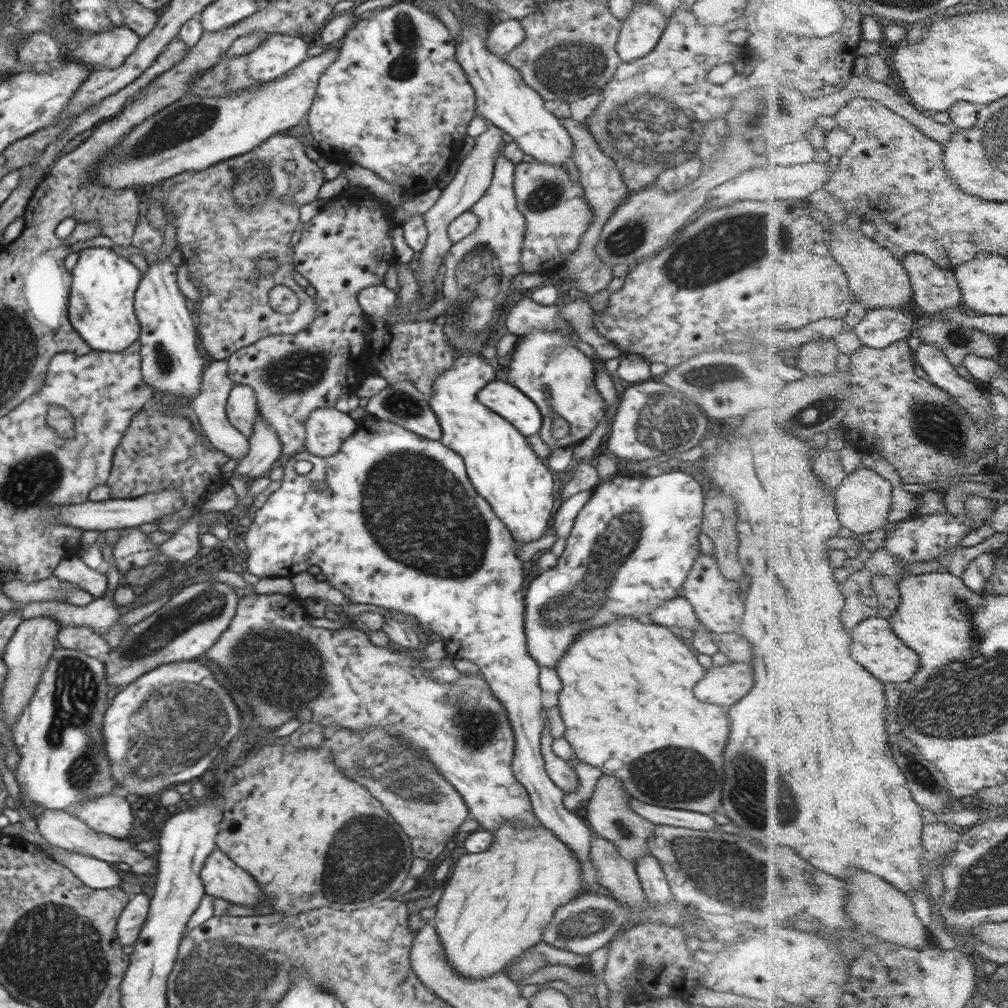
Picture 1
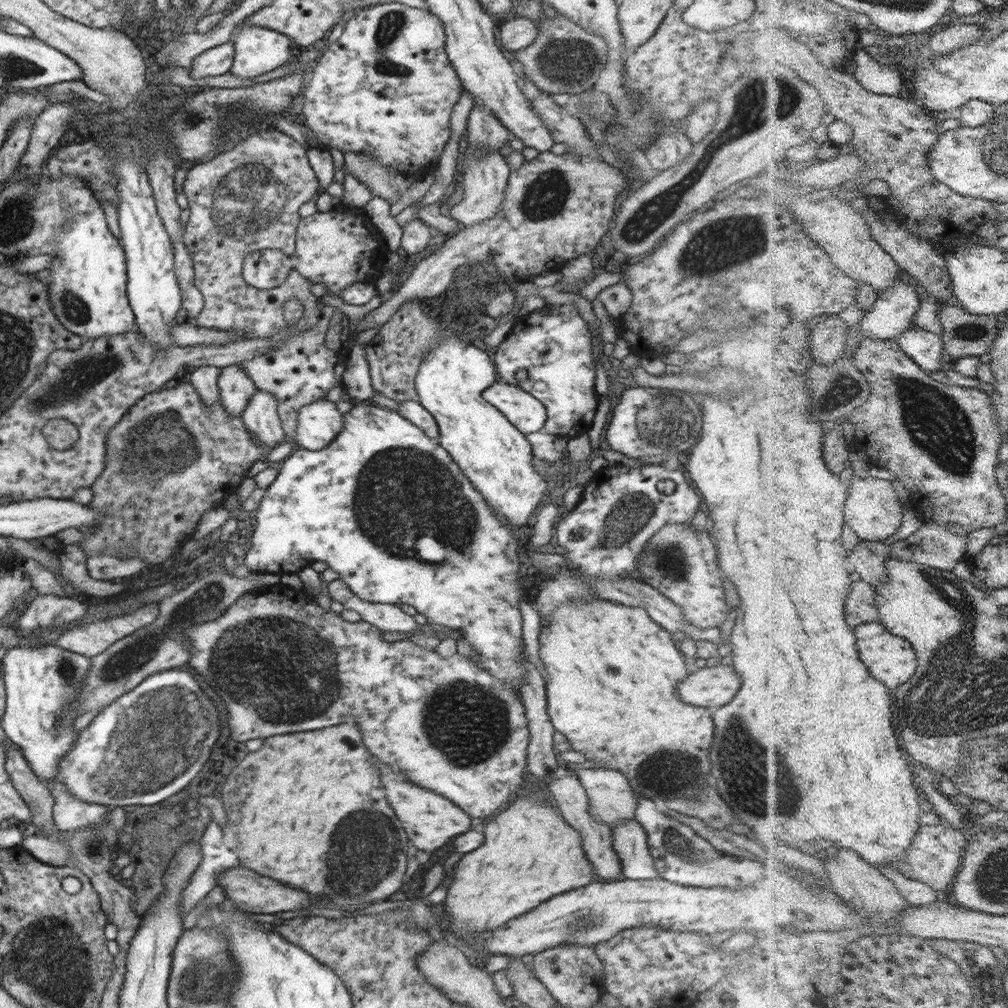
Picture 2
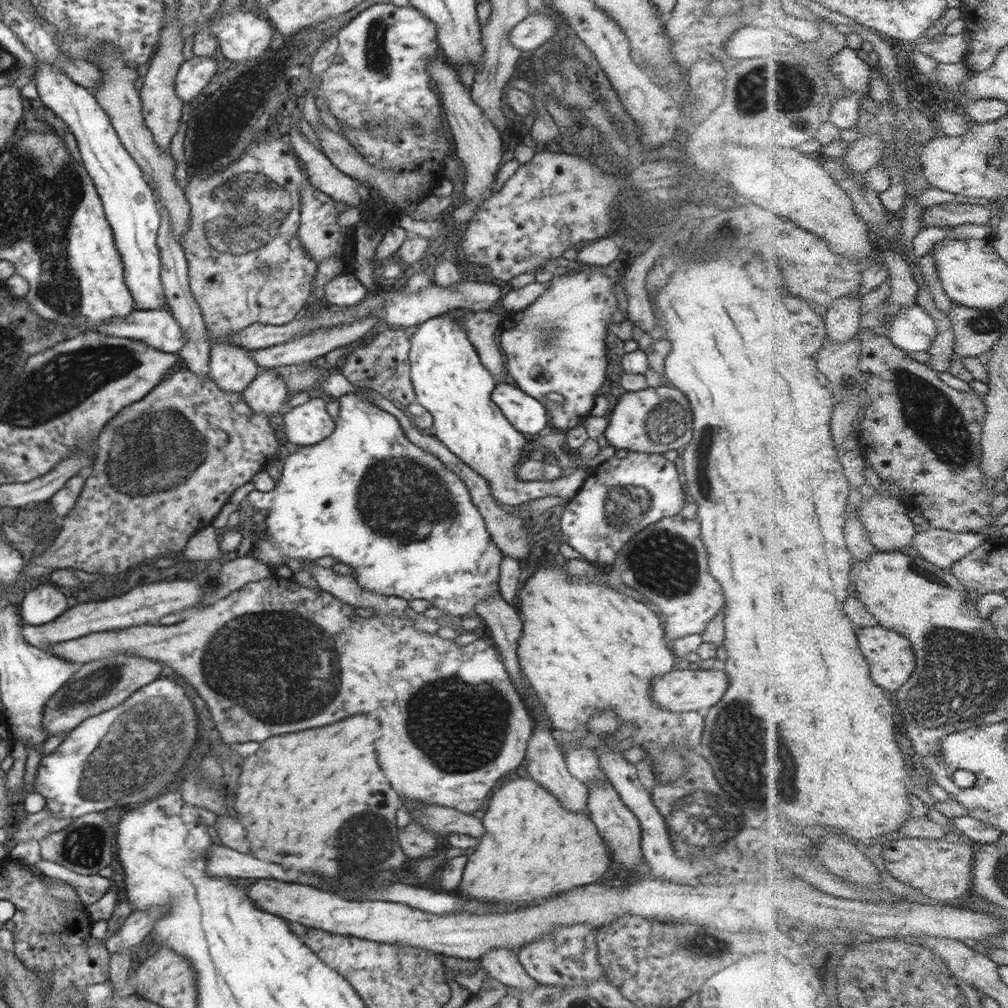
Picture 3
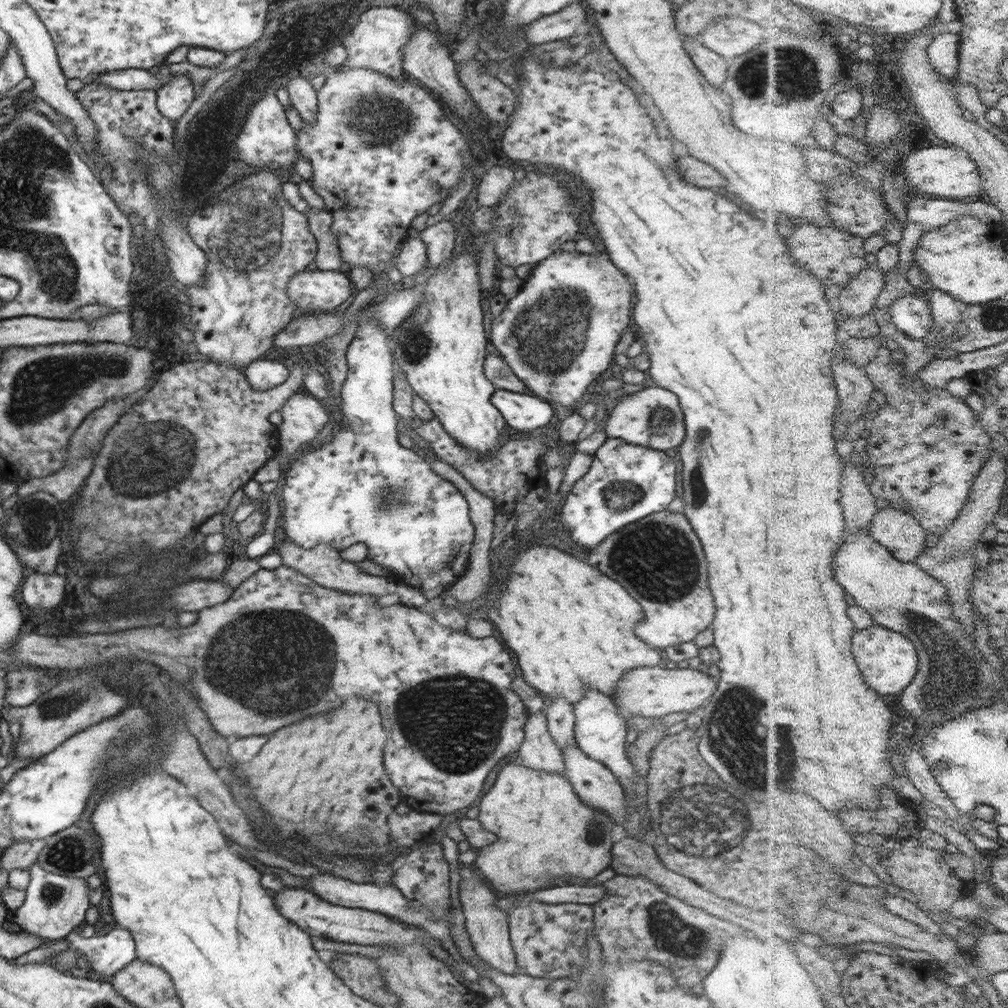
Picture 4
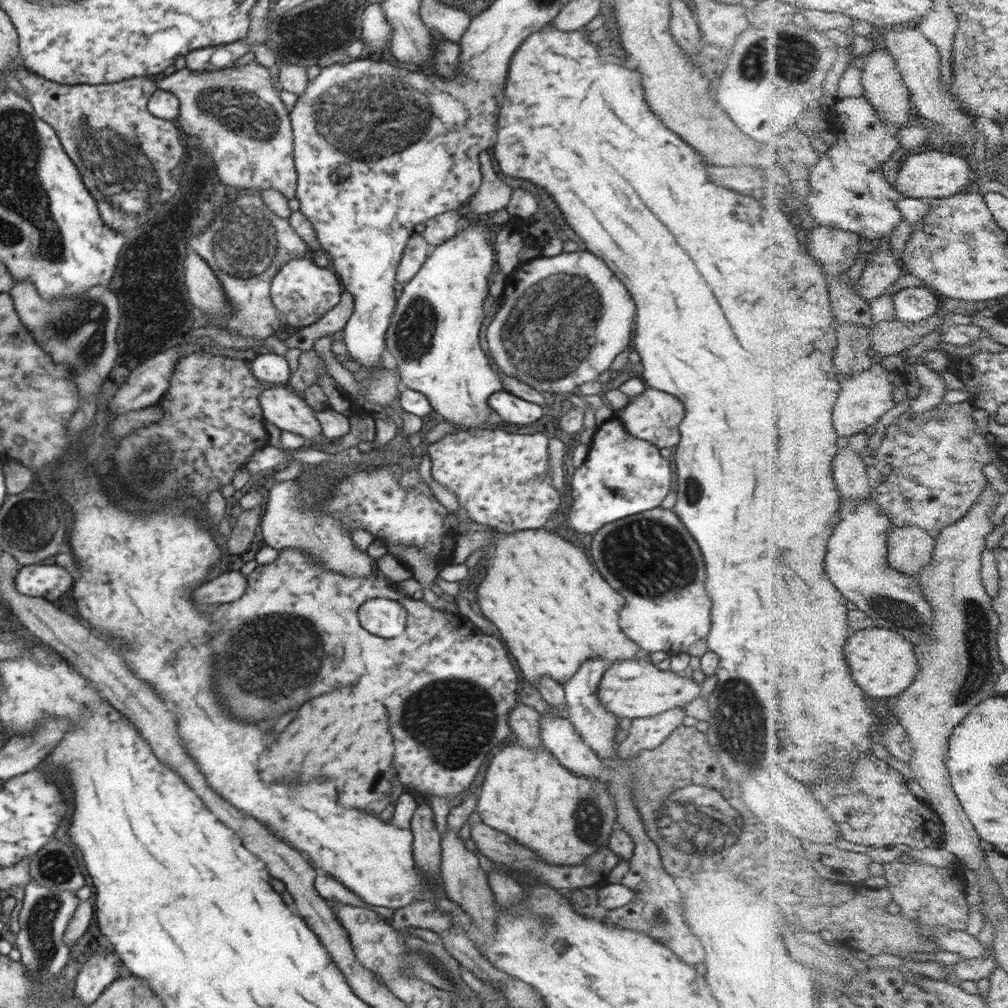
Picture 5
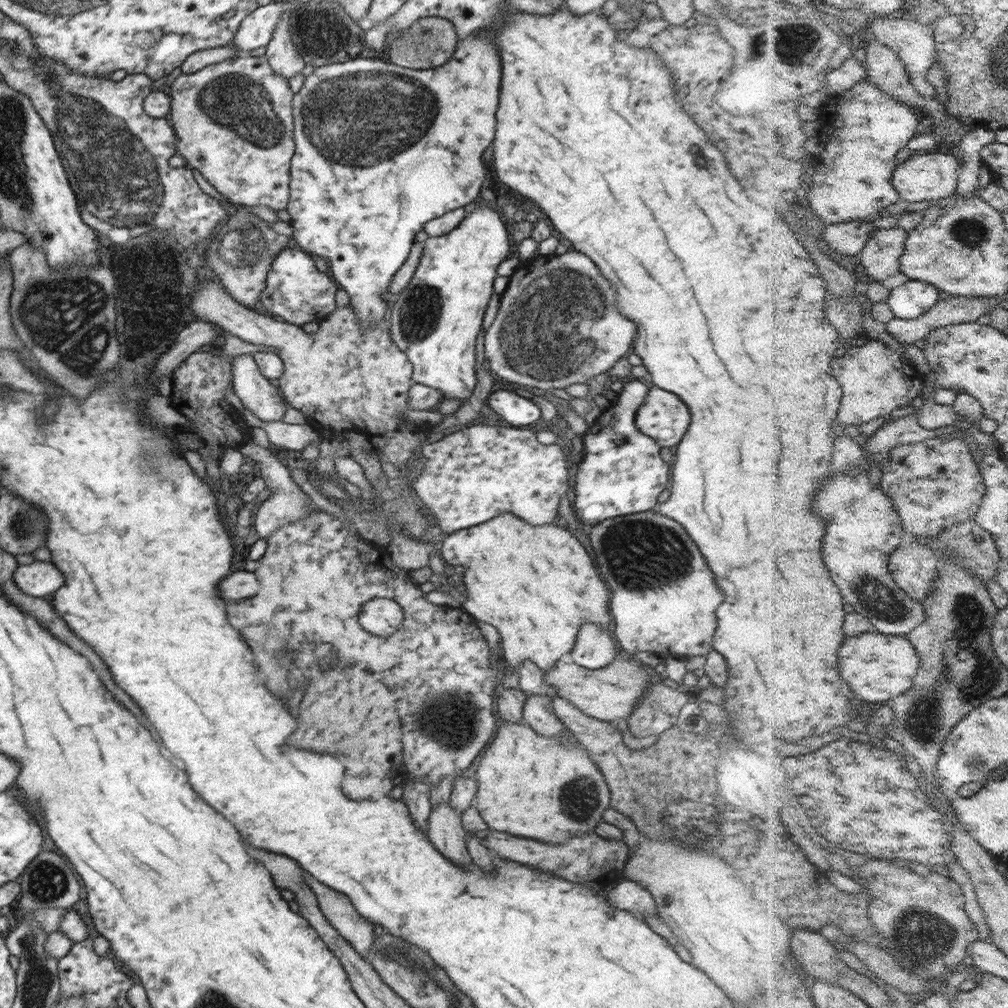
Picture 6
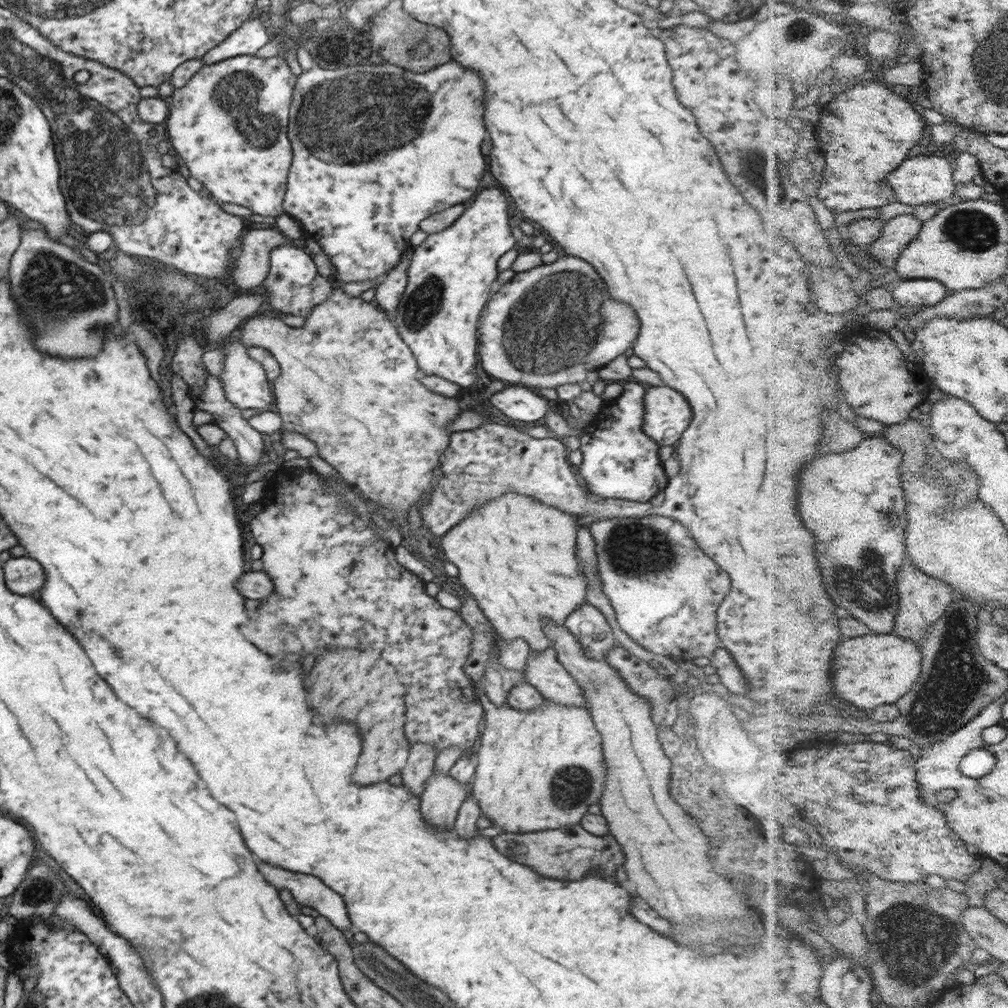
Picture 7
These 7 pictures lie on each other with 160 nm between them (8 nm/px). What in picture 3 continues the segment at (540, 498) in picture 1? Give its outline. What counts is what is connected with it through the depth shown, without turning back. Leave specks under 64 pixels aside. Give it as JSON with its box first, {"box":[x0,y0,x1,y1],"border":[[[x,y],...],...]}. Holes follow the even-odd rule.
{"box":[409,313,588,511],"border":[[[447,313],[436,315],[417,325],[409,336],[409,340],[410,378],[417,404],[426,408],[433,417],[432,436],[442,441],[448,451],[489,482],[491,495],[498,503],[507,509],[519,511],[524,502],[530,502],[536,498],[544,498],[544,496],[553,494],[574,498],[578,494],[579,488],[588,476],[582,469],[574,470],[570,476],[561,476],[554,481],[542,479],[540,482],[524,482],[518,480],[516,467],[526,459],[524,449],[522,449],[526,442],[525,436],[510,425],[500,408],[491,400],[491,394],[496,389],[498,381],[480,362],[477,350],[458,320],[450,318]]]}

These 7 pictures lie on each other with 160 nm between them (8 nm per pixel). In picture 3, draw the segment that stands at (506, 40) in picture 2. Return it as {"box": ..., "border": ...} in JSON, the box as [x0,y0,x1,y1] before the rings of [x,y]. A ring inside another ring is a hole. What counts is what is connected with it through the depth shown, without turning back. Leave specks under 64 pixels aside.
{"box":[509,13,558,52],"border":[[[530,13],[510,31],[509,39],[521,52],[534,52],[544,42],[554,38],[558,28],[554,18],[549,18],[548,15],[542,13]]]}

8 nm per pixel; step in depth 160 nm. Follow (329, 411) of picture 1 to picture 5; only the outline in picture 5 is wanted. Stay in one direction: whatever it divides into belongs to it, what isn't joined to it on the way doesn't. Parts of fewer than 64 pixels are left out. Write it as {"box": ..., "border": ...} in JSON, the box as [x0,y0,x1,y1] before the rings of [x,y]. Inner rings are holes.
{"box":[258,385,322,444],"border":[[[285,385],[262,390],[258,403],[264,422],[271,422],[281,431],[298,434],[309,444],[316,444],[322,439],[316,412]]]}

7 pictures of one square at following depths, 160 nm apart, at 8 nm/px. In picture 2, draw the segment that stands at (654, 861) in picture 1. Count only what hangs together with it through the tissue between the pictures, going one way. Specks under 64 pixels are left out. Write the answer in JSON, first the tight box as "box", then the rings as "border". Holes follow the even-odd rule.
{"box":[611,818,660,880],"border":[[[634,818],[611,826],[611,843],[622,866],[622,875],[629,880],[660,879],[654,869],[647,845],[647,834]]]}

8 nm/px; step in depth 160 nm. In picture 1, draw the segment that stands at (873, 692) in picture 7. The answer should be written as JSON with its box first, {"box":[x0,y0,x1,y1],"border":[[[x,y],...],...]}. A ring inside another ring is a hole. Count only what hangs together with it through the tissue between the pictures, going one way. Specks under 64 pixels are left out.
{"box":[853,615,920,687],"border":[[[878,615],[864,620],[853,632],[854,656],[858,656],[867,669],[870,669],[880,681],[896,683],[905,687],[920,672],[920,654],[914,650],[894,630],[891,619]]]}

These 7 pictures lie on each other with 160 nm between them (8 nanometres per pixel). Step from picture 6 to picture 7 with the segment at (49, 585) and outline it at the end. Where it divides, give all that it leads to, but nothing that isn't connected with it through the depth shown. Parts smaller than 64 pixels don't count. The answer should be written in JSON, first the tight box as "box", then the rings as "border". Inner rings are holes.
{"box":[3,557,45,595],"border":[[[10,557],[3,566],[5,585],[19,595],[40,590],[45,581],[42,565],[30,557]]]}

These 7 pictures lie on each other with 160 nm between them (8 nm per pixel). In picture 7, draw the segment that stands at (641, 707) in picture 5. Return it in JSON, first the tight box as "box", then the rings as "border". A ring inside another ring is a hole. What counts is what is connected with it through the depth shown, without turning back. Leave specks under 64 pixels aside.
{"box":[524,647,589,710],"border":[[[552,647],[541,651],[531,650],[525,669],[524,682],[539,690],[546,700],[589,710],[582,687],[560,664],[557,652]]]}

